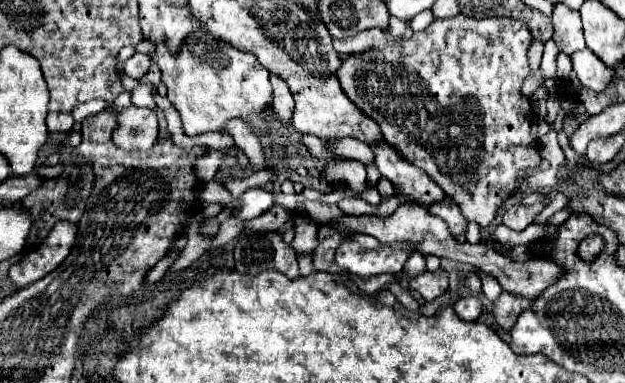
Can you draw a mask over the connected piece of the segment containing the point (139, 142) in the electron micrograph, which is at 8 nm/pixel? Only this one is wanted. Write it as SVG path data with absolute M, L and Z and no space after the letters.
M124 107L118 115L118 127L114 129L114 143L124 151L144 151L158 139L158 119L154 109L148 107Z

